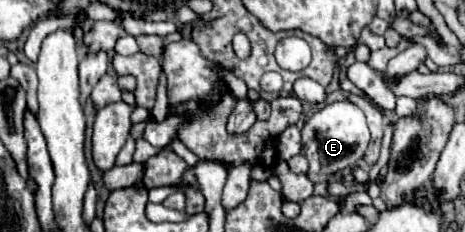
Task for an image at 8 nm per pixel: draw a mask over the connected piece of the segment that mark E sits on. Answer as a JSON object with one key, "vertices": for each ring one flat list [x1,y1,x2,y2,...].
{"vertices":[[341,100,325,106,323,110,315,112,301,130,303,136,303,150,301,154,309,160,309,180,329,182,337,170,347,168,351,162,359,160,369,146,369,128,365,124,365,114,351,102]]}

